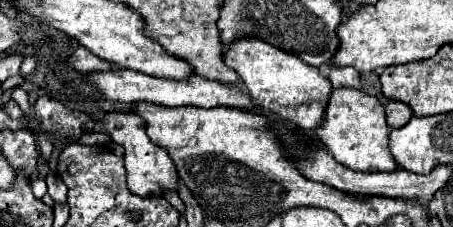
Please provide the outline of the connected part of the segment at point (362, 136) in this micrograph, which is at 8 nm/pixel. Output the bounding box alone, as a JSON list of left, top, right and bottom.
[317,88,399,172]

